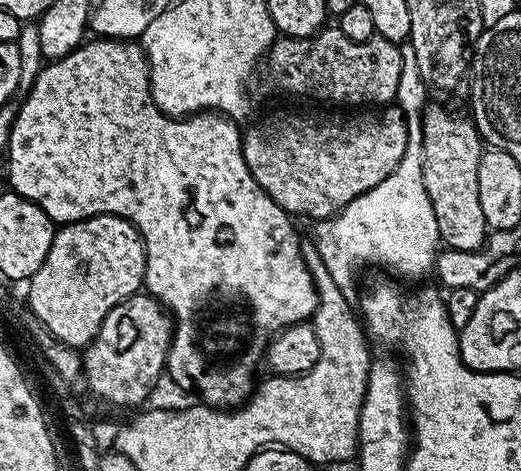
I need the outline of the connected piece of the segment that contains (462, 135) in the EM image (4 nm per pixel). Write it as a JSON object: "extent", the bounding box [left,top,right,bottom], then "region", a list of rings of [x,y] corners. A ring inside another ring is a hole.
{"extent":[423,107,490,253],"region":[[[428,107],[423,110],[424,182],[434,207],[434,219],[438,219],[441,242],[449,249],[472,253],[475,249],[483,249],[490,230],[486,215],[482,215],[482,202],[478,199],[482,138],[475,124],[464,117],[455,117],[444,109]]]}

